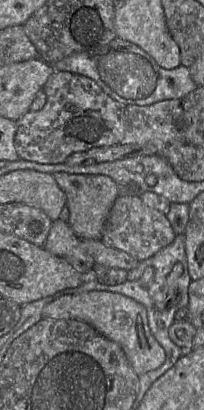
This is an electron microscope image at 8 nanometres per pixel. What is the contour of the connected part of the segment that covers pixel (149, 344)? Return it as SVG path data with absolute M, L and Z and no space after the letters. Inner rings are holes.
M106 291L65 295L46 305L42 311L42 318L78 319L88 323L101 335L122 348L138 376L159 368L165 362L165 351L149 329L145 307L124 295Z

